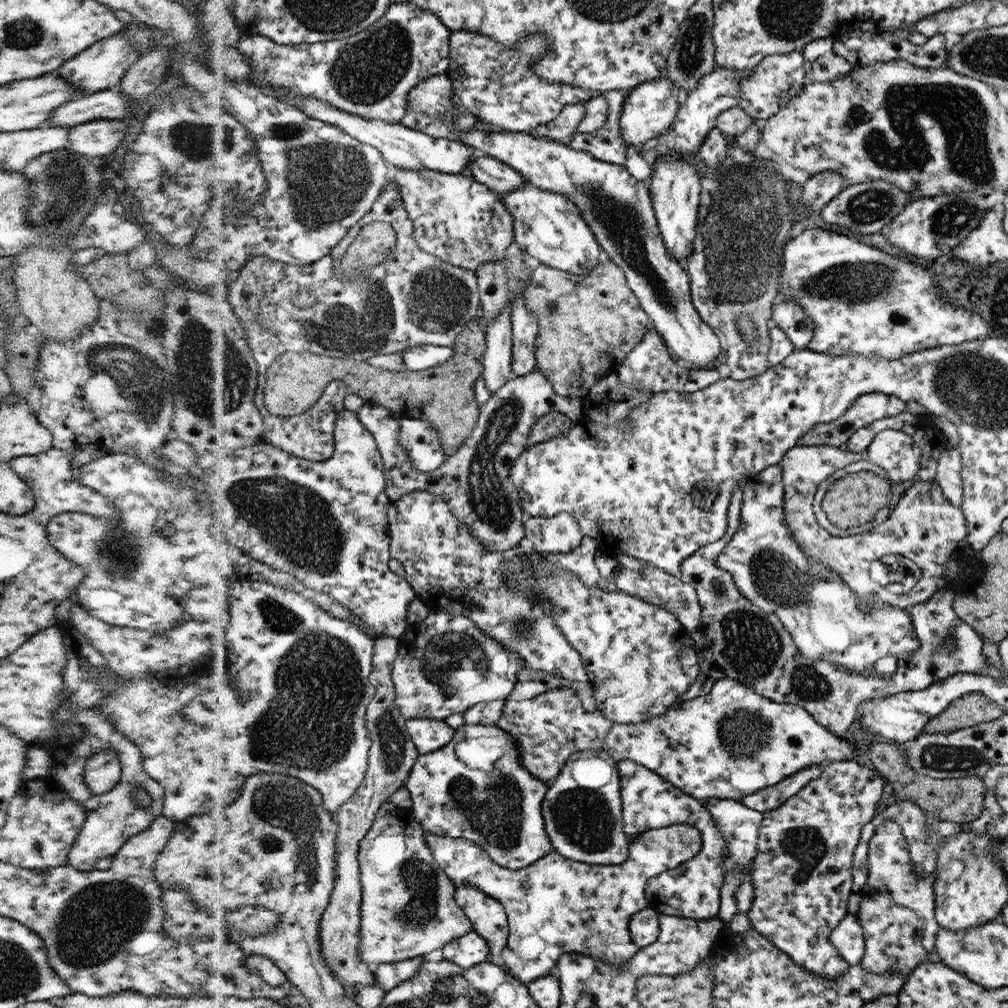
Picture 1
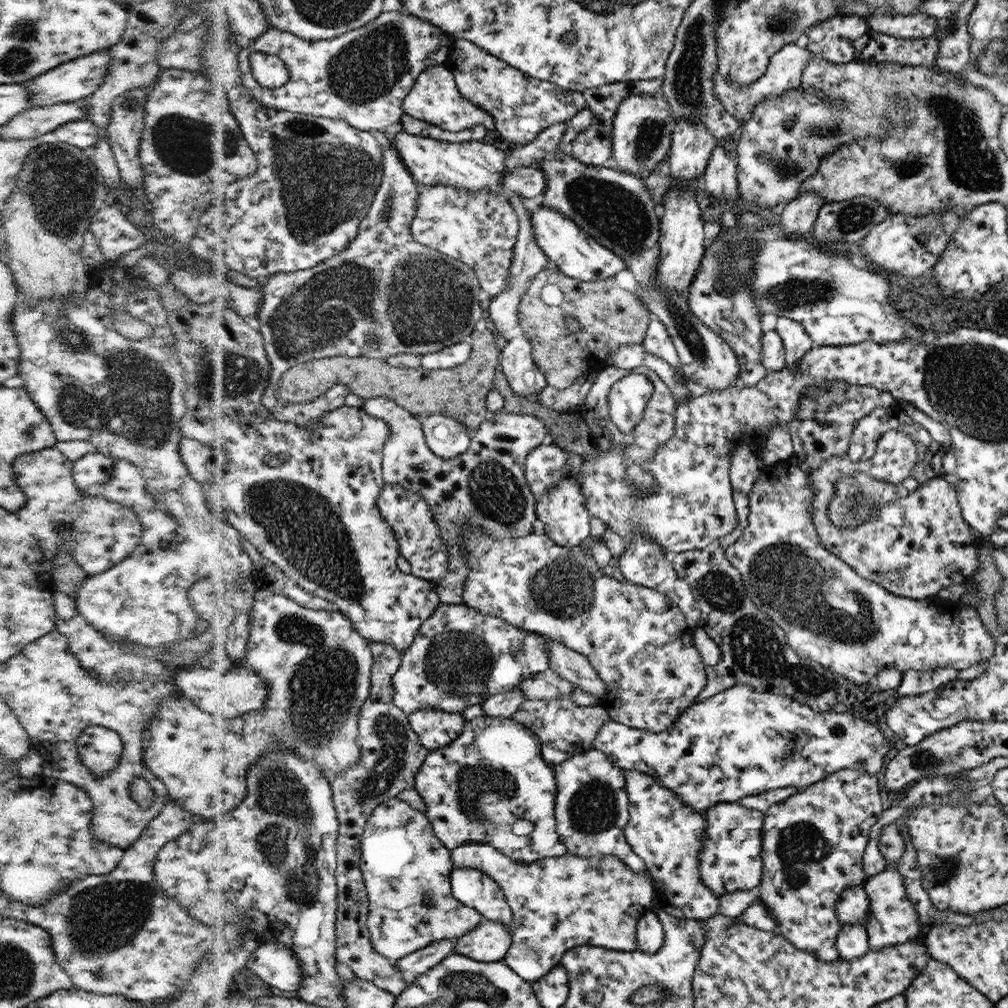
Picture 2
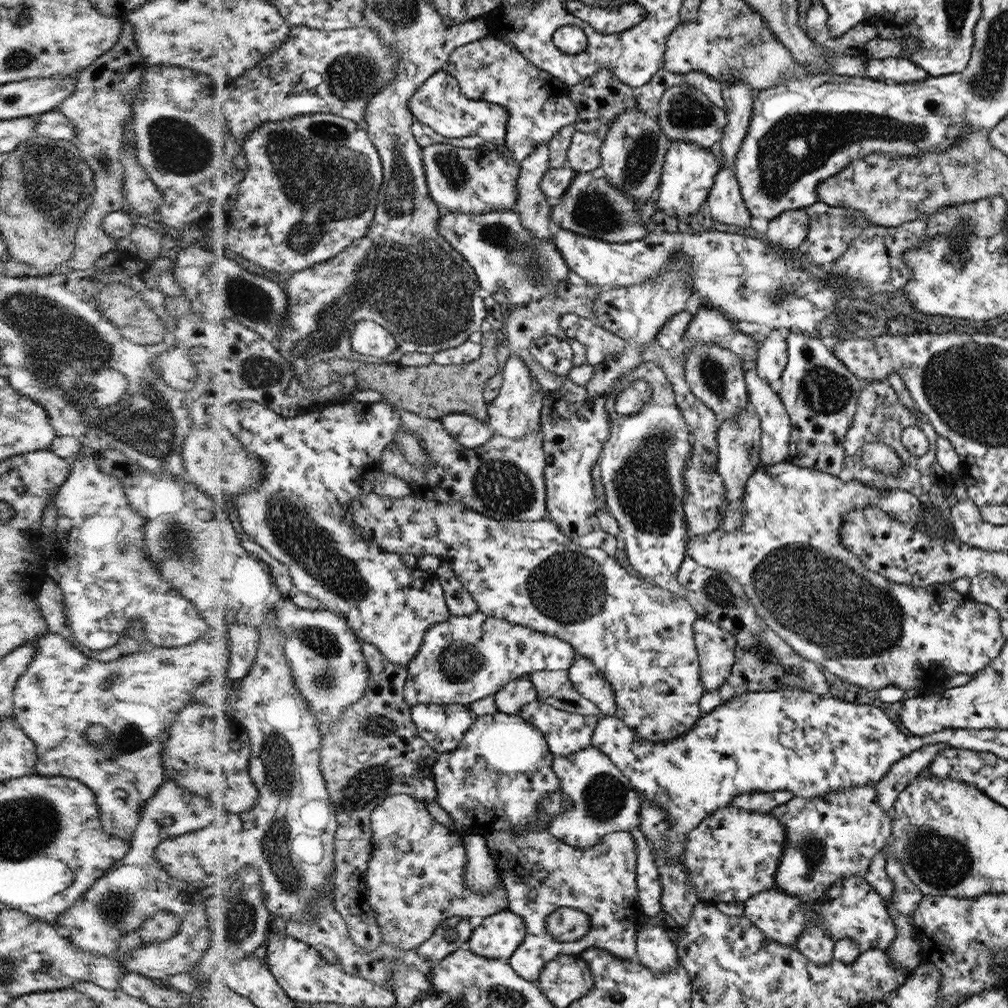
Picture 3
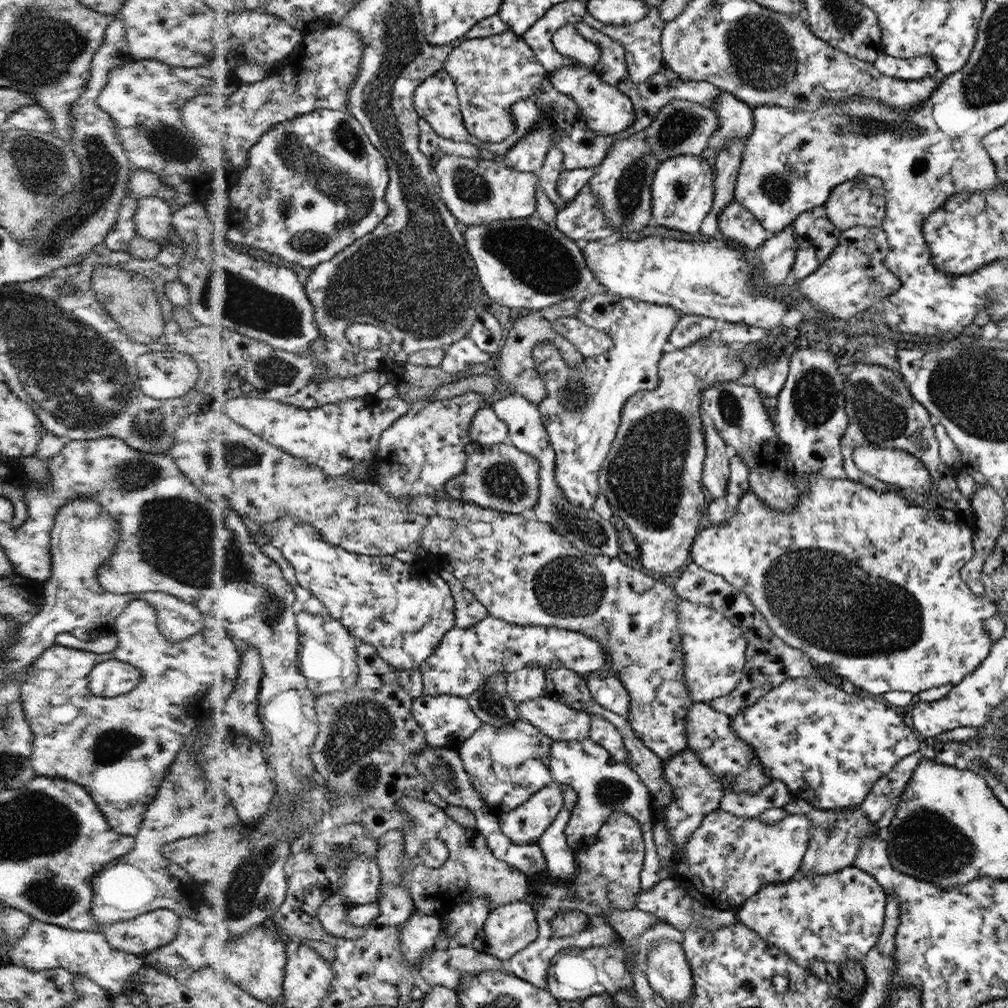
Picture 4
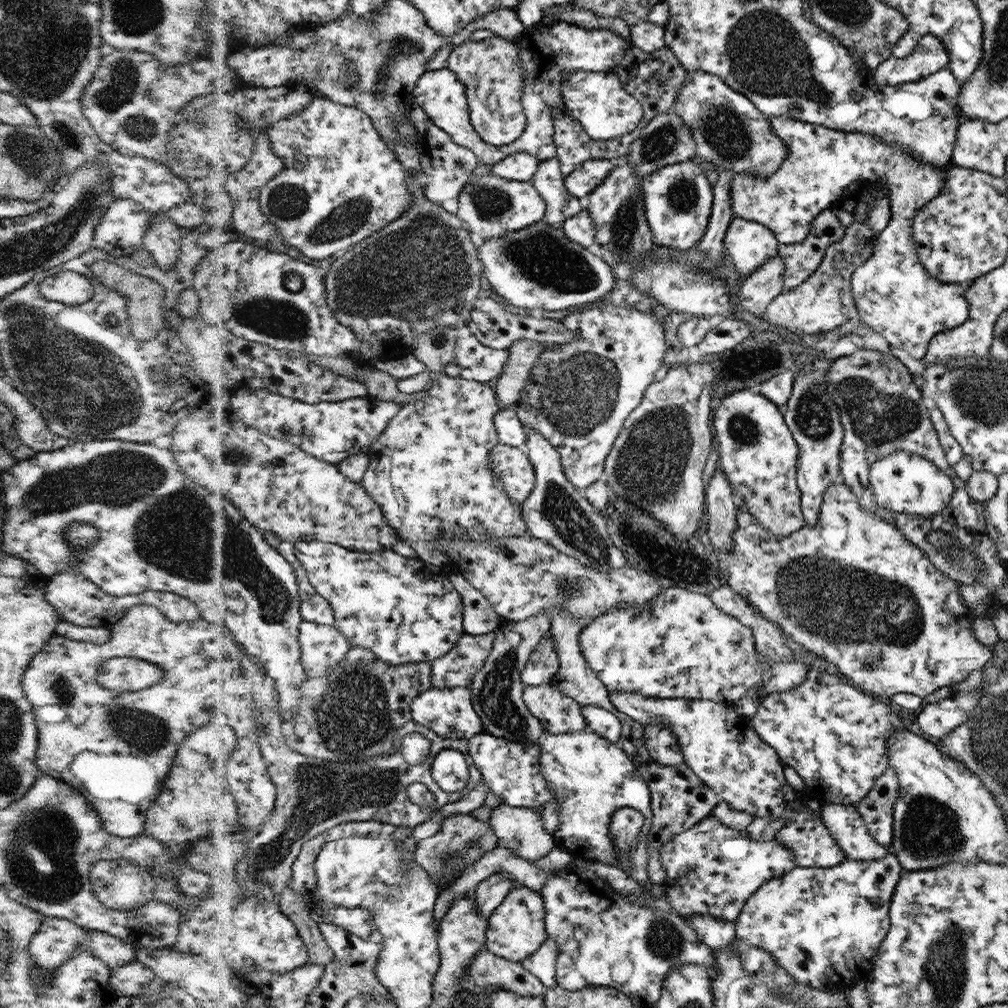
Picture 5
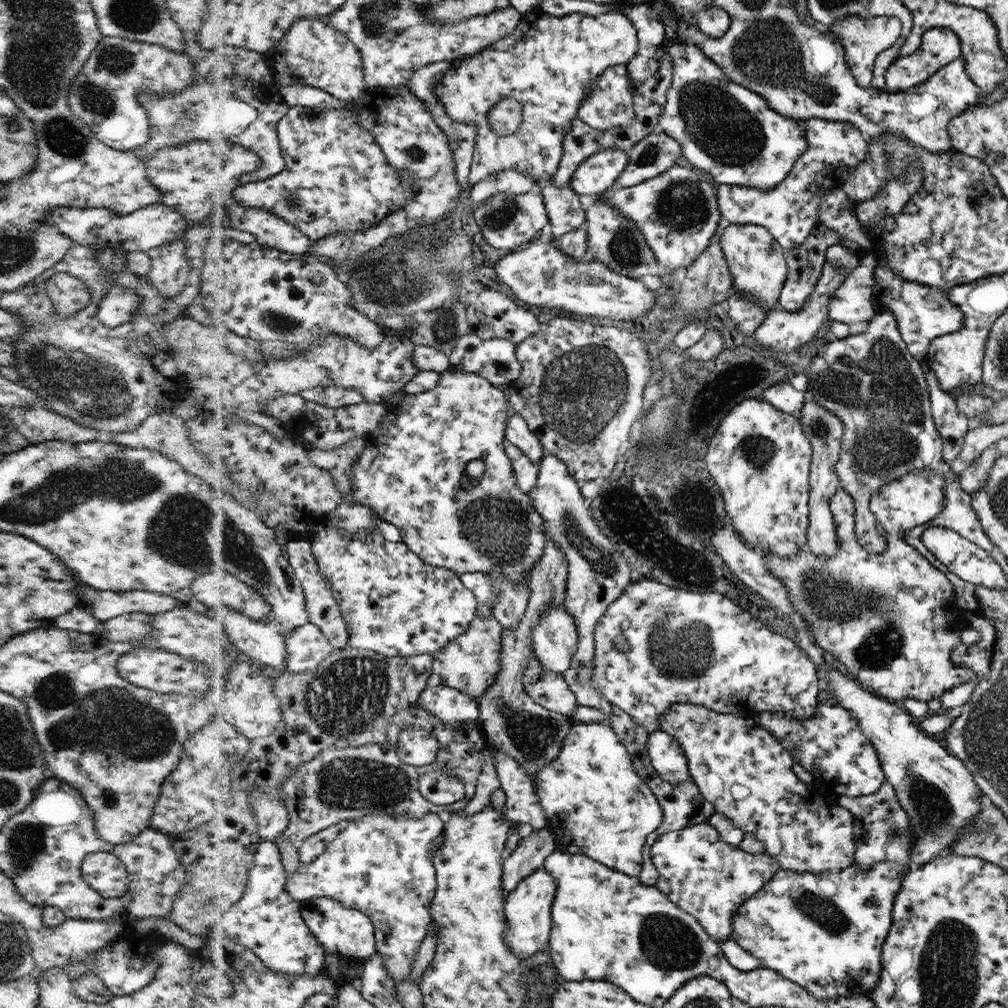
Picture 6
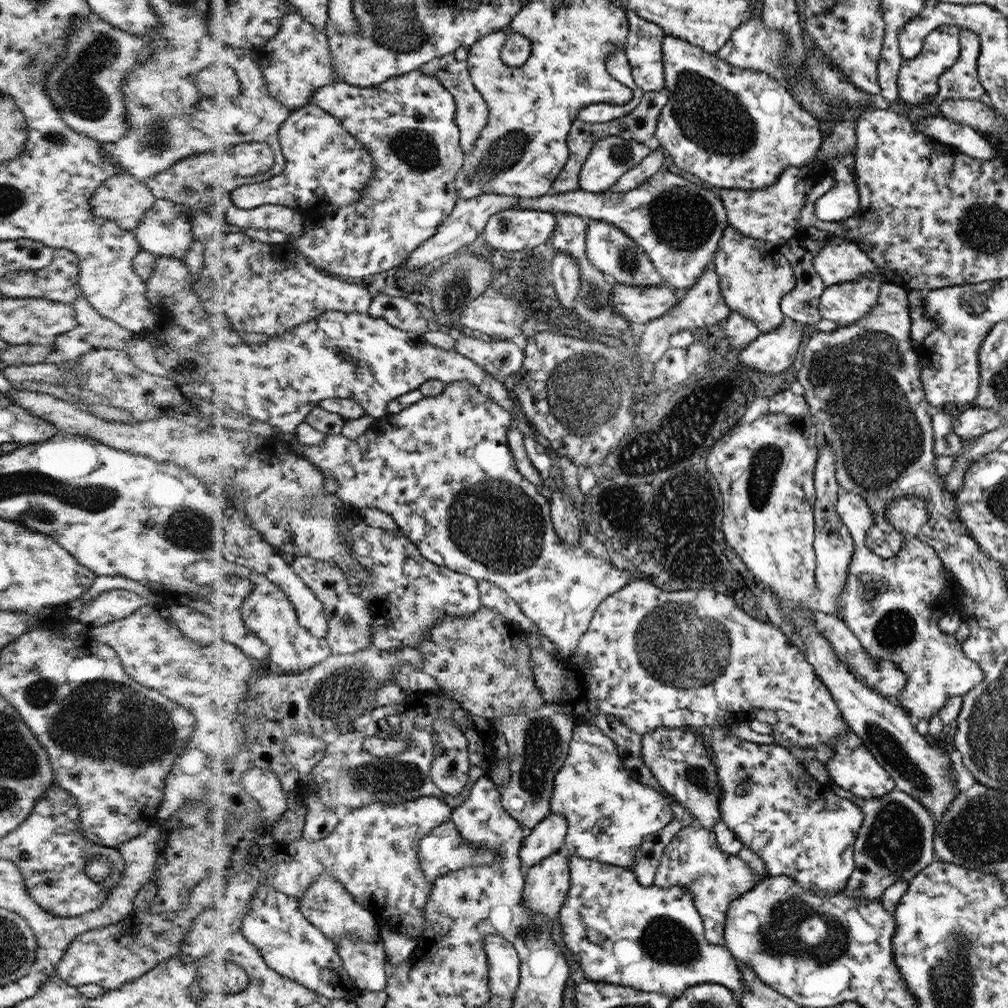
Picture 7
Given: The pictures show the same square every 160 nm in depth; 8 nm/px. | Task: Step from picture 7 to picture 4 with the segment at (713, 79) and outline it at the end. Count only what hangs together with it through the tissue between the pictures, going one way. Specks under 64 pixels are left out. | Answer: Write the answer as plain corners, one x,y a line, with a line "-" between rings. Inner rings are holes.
720,90
712,102
711,107
718,116
715,133
708,140
706,148
713,148
715,152
726,147
733,139
746,141
753,126
752,109
744,101

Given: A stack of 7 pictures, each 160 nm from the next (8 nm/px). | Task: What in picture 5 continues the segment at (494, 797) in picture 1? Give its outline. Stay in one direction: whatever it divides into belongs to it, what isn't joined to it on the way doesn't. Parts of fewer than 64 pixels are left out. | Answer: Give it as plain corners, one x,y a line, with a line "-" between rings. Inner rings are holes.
481,730
466,739
467,751
475,768
480,772
480,780
487,785
489,792
499,798
499,805
527,807
538,812
545,830
553,830
559,824
558,800
552,795
540,768
540,743
518,743
496,737

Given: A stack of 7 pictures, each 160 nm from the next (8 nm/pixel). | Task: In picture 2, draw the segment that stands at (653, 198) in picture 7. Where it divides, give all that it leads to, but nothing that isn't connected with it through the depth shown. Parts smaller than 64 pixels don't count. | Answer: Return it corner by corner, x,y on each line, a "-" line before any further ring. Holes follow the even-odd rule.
679,119
674,125
672,147
669,151
669,168
673,180
689,180
703,176
707,167
709,155
717,141
703,128
699,122
687,122
687,119

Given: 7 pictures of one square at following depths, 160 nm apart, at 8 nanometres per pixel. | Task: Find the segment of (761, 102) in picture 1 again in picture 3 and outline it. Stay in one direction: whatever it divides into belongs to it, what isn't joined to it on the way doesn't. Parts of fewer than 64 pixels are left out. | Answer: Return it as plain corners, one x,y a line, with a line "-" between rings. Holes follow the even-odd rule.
600,67
596,74
577,81
569,87
569,98
577,106
578,118
571,124
573,135
566,152
565,166
569,166
576,172
587,172
600,166
600,147
604,142
605,134
615,122
616,116
623,109
628,108
641,109
643,112
654,111
666,88
683,83
699,89
712,103
715,103
721,110
725,110
725,103
720,93
720,82
697,71
689,71
681,75
662,69
657,71
648,83
638,87
630,87
617,80
617,77
612,73
612,68

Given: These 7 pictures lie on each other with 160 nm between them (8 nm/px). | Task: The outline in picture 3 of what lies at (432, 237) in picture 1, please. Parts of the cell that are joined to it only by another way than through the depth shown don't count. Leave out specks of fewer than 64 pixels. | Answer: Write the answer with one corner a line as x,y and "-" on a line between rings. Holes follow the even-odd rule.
496,210
478,215
443,211
442,217
438,220
438,230
472,266
473,273
477,274
477,280
480,280
479,285
485,294
491,296
502,307
505,304
524,305
543,298
555,288
555,285
567,282
565,276
571,272
551,239
535,238
520,223
520,215
515,210

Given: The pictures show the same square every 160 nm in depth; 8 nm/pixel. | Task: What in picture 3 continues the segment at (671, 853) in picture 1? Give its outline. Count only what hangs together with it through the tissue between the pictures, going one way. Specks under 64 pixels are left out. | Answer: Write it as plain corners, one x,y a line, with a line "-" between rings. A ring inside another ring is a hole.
560,789
554,790
538,806
548,824
534,822
534,828
525,828
521,836
510,830
497,830
484,835
488,856
493,859
495,870
503,877
502,883
508,895
508,911
515,912
524,921
525,936
520,947
509,956
507,964
524,980
535,982
545,964
559,954
573,954
591,948
603,950
621,959
634,959
636,953
637,928
642,924
644,911
639,903
639,890
636,888
636,847
628,832
616,830
602,836
600,842
592,847
577,849
566,846
562,841
548,833
549,822
562,810
-
558,908
576,908
587,915
589,928
587,932
573,942
557,942
546,929
546,918

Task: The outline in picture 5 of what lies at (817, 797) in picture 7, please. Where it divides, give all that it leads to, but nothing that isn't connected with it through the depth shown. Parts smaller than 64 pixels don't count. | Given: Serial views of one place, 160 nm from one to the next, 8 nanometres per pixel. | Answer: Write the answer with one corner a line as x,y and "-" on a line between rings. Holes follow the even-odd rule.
608,692
609,702
623,714
630,716
641,725
665,723
669,727
680,745
683,753
682,762
685,763
697,778
710,791
713,791
719,800
726,802
731,808
751,813
753,818
771,815
784,820
783,828
773,839
785,845
795,856
796,866
801,868
829,868
843,862
846,858
840,845
829,836
828,828
820,816
812,817
812,812
806,809
808,796
804,791
791,788
782,773
783,764
780,764
776,750
761,740
755,729
751,727
750,719
736,713
731,706
714,703
712,700
665,698
654,699
634,692

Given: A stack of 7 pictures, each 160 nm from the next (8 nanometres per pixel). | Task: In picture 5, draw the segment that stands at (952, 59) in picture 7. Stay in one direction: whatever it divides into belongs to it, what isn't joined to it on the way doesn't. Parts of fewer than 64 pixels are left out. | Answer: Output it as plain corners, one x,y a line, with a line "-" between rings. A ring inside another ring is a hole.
929,34
921,37
912,54
901,59
890,57
870,70
878,85
902,85
941,71
948,65
949,54
937,37

